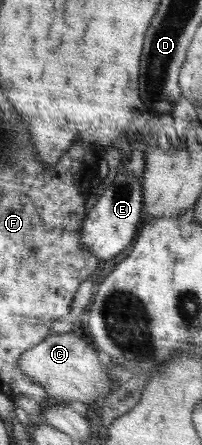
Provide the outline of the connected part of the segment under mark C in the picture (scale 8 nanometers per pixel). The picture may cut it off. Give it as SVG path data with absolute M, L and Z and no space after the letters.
M50 333L39 344L28 348L18 360L25 376L40 384L48 398L57 404L79 401L101 414L101 405L121 383L106 375L105 359L101 353L75 333Z

